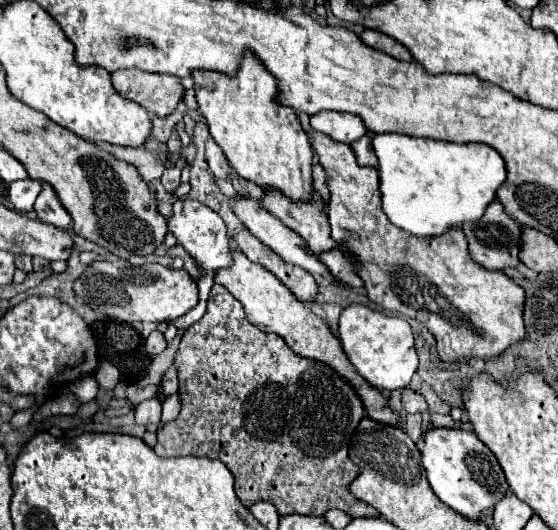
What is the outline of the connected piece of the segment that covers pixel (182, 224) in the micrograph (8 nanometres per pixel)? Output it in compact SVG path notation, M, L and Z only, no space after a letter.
M176 199L174 201L174 213L168 219L168 229L174 233L174 237L178 239L178 243L188 251L188 255L202 269L200 271L200 279L196 279L196 285L198 285L199 291L198 305L186 313L186 315L172 321L178 330L186 330L204 315L207 307L208 293L210 293L210 289L214 285L216 271L222 269L222 267L230 267L232 265L232 247L228 243L226 225L224 225L222 217L216 215L216 211L212 211L210 207L204 207L202 203L196 203L192 199Z

